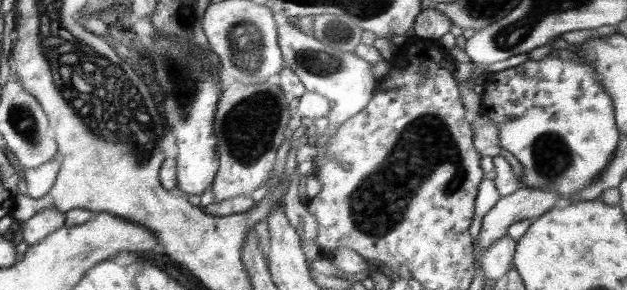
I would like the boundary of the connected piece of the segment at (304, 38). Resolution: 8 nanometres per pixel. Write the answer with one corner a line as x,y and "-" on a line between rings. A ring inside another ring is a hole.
287,22
277,26
278,43
288,66
304,84
306,90
330,100
332,107
328,116
328,127
318,142
325,144
342,123
363,111
374,96
376,80
372,76
373,65
356,53
344,53
322,43
314,35
304,33
298,26

